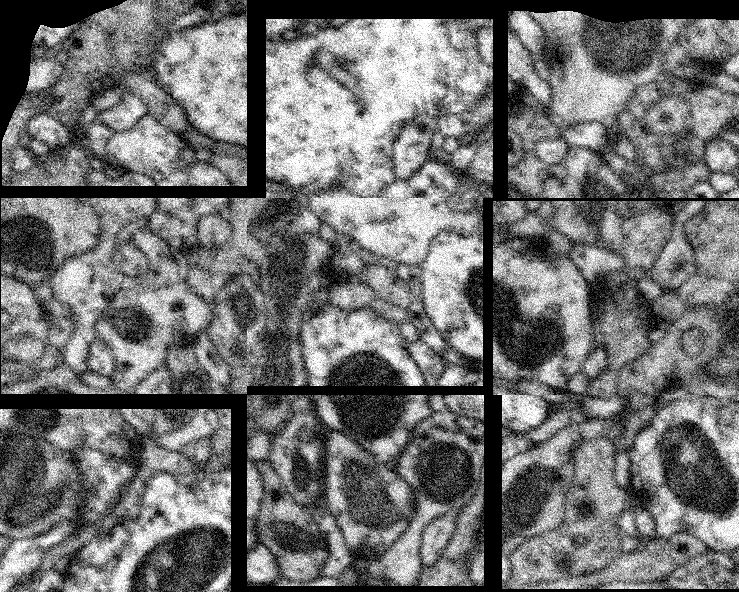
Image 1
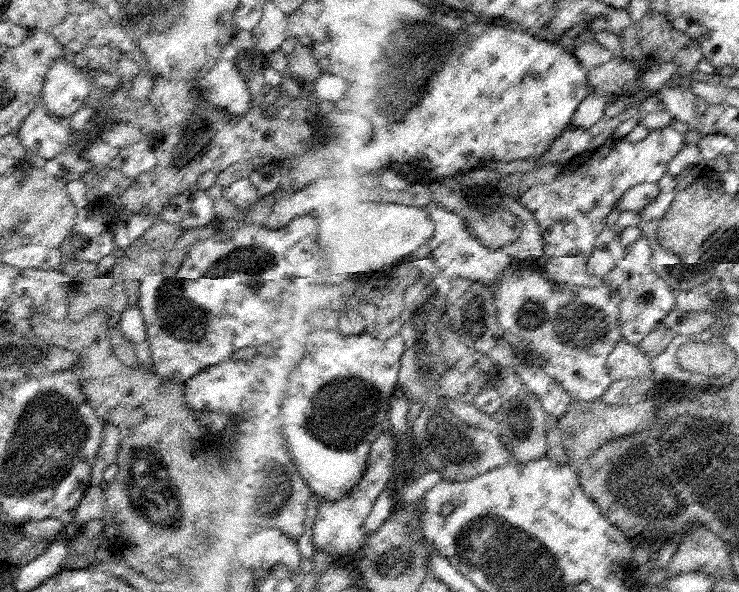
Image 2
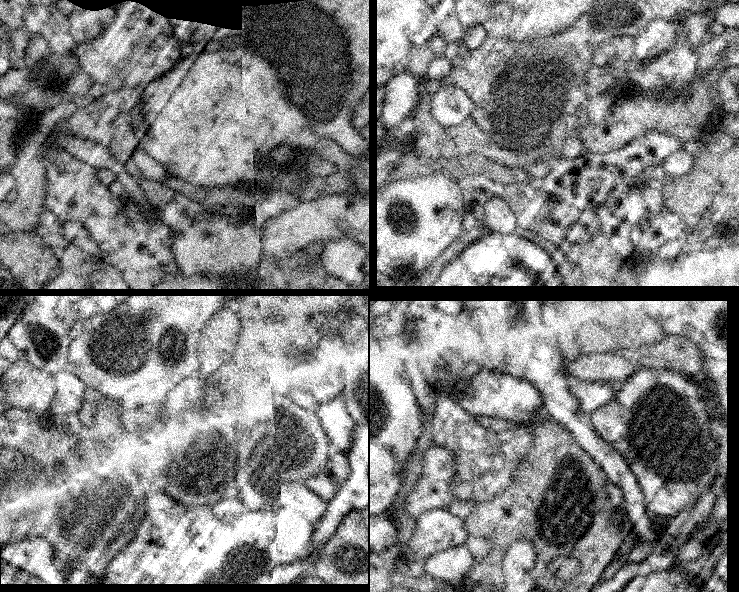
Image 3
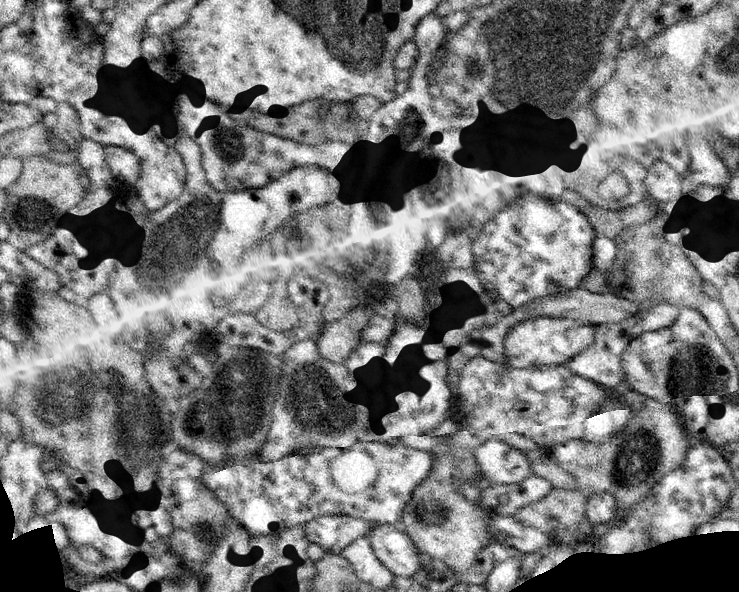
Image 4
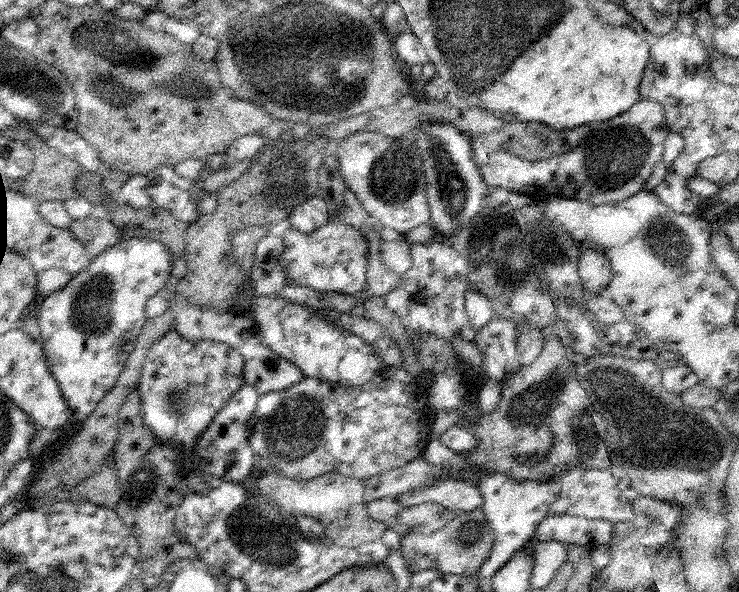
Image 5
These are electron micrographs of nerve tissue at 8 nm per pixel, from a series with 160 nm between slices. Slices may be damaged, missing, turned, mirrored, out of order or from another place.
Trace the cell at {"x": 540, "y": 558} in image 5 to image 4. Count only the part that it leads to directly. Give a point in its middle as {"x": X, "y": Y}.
{"x": 368, "y": 568}

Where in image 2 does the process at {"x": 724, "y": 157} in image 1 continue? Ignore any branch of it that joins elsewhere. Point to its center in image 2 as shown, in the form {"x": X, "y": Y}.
{"x": 65, "y": 88}

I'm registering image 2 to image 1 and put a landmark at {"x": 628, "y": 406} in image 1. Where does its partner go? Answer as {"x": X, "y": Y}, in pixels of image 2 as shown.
{"x": 101, "y": 391}

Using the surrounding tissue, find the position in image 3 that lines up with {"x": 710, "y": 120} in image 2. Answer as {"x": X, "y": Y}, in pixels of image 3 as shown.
{"x": 6, "y": 164}

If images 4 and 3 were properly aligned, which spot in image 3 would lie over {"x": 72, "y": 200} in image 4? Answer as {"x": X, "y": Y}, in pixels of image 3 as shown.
{"x": 39, "y": 277}

